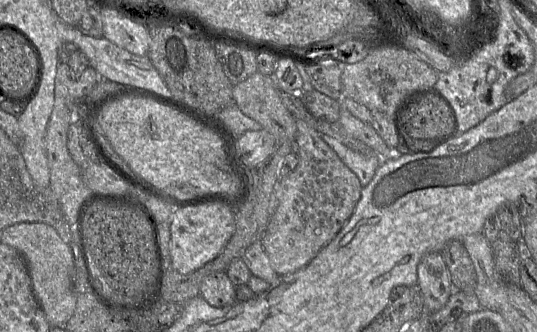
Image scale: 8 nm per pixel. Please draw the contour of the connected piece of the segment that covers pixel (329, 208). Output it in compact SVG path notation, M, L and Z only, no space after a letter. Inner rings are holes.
M296 119L296 126L295 148L299 155L299 163L292 173L277 183L275 187L276 210L261 238L271 266L280 277L292 274L308 265L335 238L353 214L362 190L358 177L323 141L322 135L316 129L300 119Z

